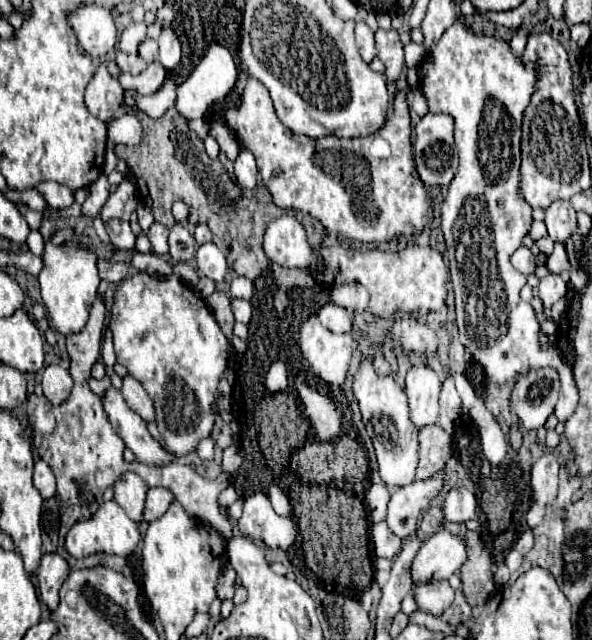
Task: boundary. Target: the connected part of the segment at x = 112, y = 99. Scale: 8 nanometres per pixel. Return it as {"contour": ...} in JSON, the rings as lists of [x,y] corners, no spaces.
{"contour":[[[101,64],[85,90],[85,106],[95,118],[109,122],[119,110],[121,102],[123,102],[123,88],[109,74],[107,66]]]}

